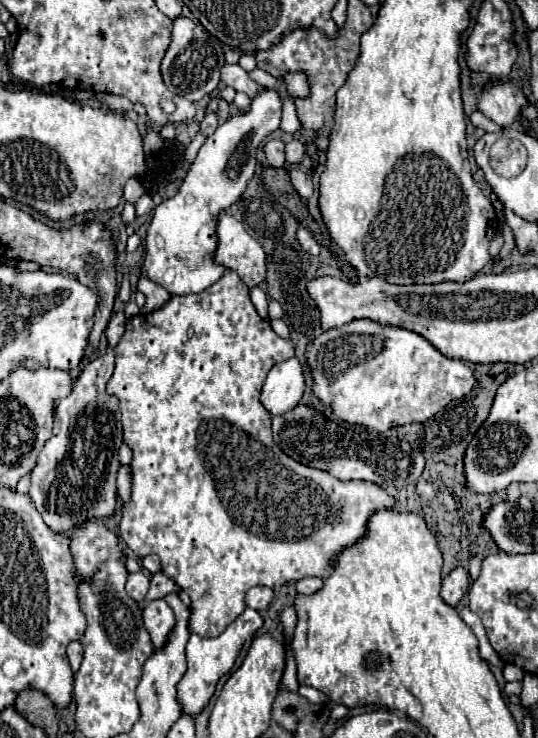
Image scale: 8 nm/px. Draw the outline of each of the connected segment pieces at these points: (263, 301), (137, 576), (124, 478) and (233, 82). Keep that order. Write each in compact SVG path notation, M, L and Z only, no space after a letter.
M251 288L249 292L251 292L251 302L257 308L257 312L263 318L267 318L267 296L265 296L265 292L261 288Z
M135 572L127 576L127 584L125 584L125 592L137 602L141 604L147 596L149 590L149 576L145 572Z
M121 466L119 468L119 474L117 474L117 490L119 490L121 504L127 504L129 496L131 496L131 468L129 466Z
M225 64L223 72L221 72L221 80L235 88L237 92L245 92L249 98L255 96L255 92L263 92L263 86L259 86L257 82L253 82L249 78L249 74L239 66L239 64Z

